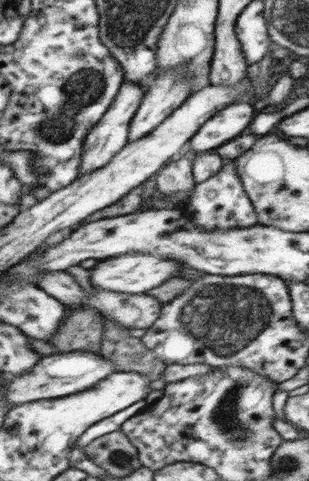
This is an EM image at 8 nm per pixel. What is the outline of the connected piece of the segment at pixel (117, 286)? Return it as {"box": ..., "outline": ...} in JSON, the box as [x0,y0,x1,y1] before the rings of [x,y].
{"box":[89,252,181,294],"outline":[[[129,252],[115,258],[101,260],[97,263],[97,265],[90,269],[91,277],[89,277],[89,283],[91,288],[95,288],[95,290],[115,292],[117,294],[143,294],[145,291],[149,291],[149,289],[159,287],[163,281],[173,279],[173,275],[181,269],[179,265],[181,265],[179,262],[161,258],[161,256],[153,257],[153,255]]]}

